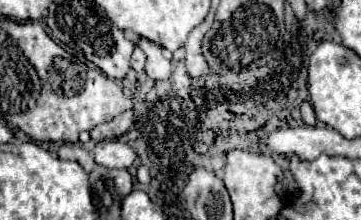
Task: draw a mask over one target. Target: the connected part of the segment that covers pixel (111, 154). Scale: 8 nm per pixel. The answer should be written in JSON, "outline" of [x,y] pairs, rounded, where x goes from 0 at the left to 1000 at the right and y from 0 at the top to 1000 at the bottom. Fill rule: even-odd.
{"outline":[[[302,632],[302,641],[280,641],[263,659],[258,677],[263,695],[263,732],[280,759],[324,759],[324,768],[357,768],[374,741],[374,686],[324,632]]]}

